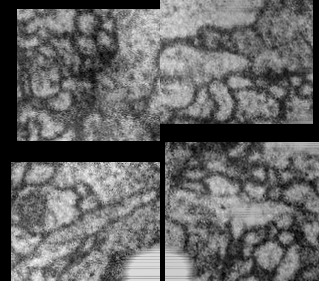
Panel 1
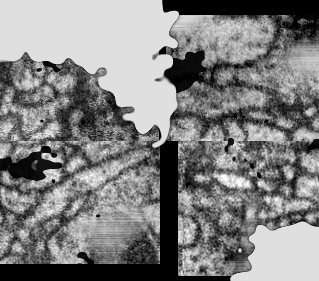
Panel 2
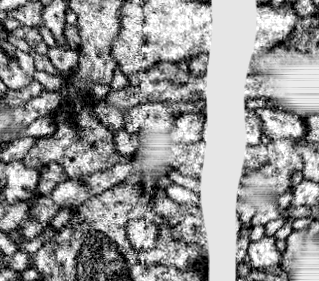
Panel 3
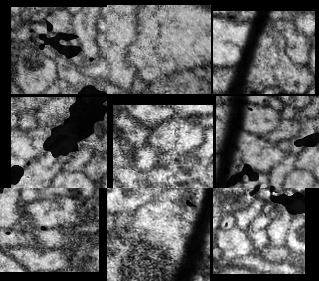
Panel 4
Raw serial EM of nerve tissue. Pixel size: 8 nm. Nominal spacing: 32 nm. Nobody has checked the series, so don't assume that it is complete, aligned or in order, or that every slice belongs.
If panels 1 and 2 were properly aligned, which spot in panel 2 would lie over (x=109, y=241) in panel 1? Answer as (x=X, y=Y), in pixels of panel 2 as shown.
(x=98, y=202)

